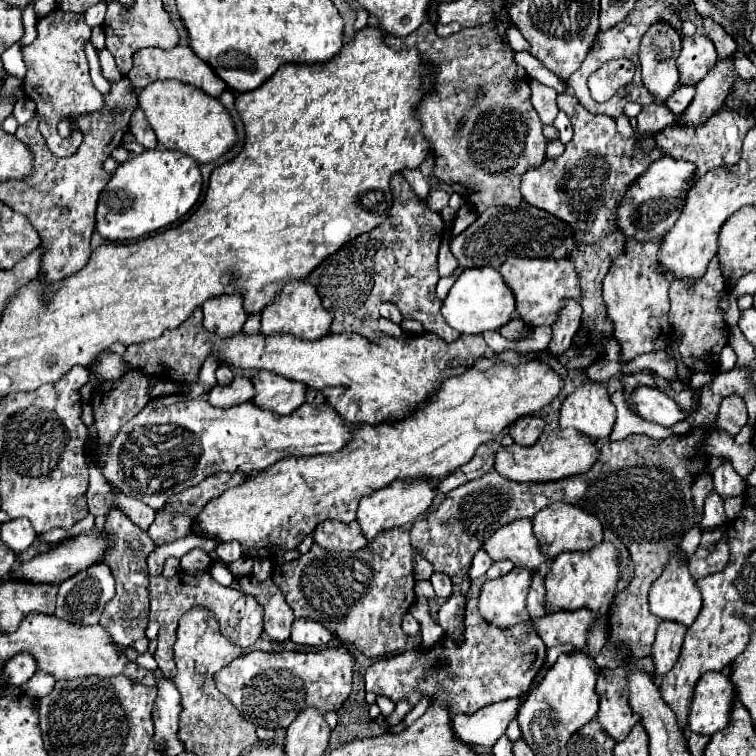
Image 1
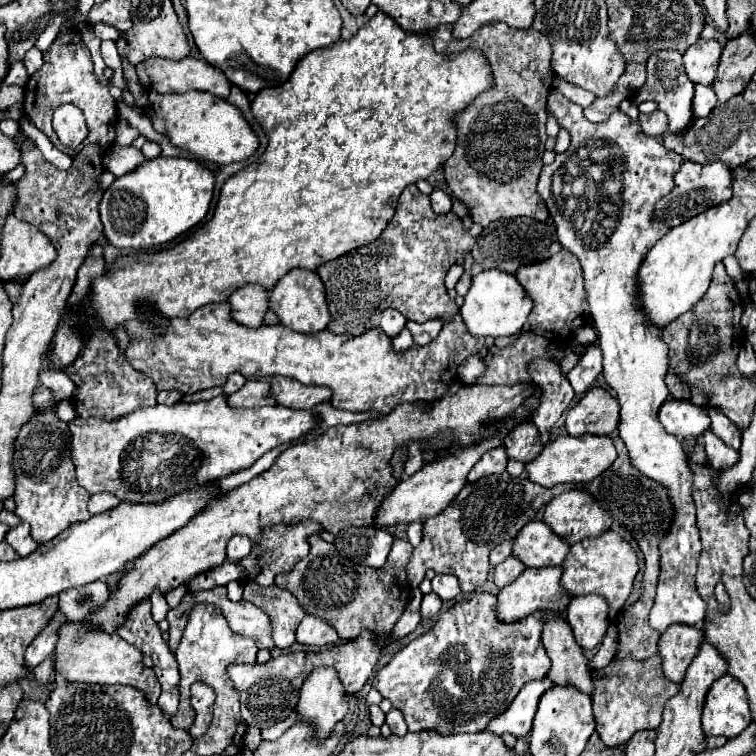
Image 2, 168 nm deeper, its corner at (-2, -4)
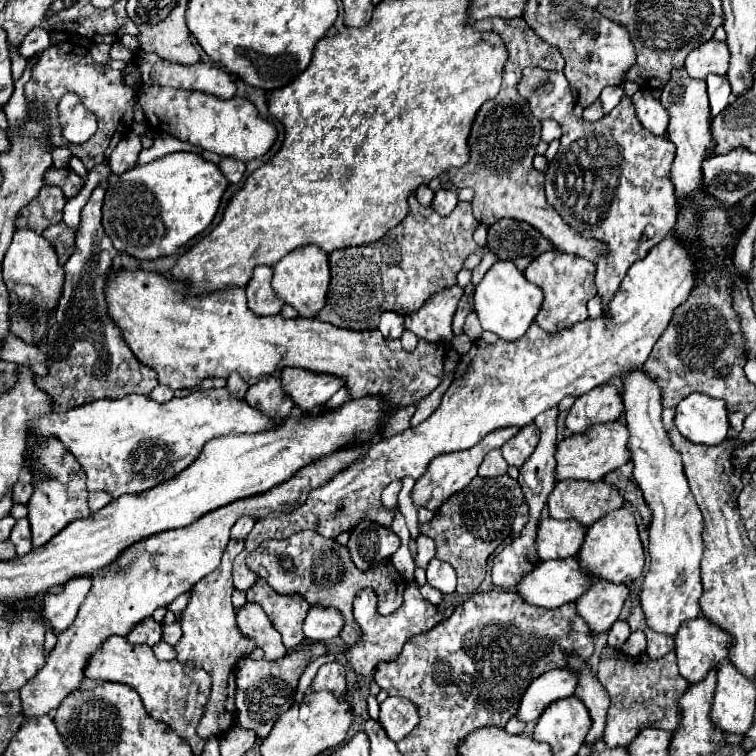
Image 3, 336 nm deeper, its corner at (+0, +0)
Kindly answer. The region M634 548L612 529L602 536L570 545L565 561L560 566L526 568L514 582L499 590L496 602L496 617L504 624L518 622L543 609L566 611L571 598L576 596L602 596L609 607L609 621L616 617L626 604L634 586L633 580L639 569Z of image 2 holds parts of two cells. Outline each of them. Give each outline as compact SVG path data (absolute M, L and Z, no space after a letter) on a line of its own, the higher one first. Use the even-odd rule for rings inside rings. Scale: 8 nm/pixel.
M612 529L606 530L602 536L581 541L570 545L570 550L561 563L562 573L560 585L570 598L576 596L602 596L609 607L609 621L616 621L616 617L626 604L634 586L633 580L639 569L638 556L634 548Z
M560 566L526 568L514 582L499 590L496 596L496 617L498 620L504 624L510 624L510 622L518 622L529 614L543 609L557 609L565 612L571 598L561 588L561 573Z

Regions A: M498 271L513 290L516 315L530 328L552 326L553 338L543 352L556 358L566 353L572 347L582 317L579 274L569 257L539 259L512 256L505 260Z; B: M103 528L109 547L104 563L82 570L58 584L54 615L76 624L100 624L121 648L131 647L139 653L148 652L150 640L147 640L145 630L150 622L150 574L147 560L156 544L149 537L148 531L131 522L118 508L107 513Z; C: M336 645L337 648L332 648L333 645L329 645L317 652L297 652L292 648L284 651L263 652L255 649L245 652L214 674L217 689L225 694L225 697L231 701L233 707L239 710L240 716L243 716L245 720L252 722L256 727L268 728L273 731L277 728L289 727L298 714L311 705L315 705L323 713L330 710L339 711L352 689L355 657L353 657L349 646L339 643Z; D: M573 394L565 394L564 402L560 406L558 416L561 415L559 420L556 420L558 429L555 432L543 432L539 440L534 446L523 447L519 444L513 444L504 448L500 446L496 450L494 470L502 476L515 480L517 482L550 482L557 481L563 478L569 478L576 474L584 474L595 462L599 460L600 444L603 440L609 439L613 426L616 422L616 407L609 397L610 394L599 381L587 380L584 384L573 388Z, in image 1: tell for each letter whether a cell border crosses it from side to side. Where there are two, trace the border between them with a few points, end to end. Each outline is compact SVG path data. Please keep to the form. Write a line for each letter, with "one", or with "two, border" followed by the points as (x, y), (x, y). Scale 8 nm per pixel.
A: two, border (579, 301), (572, 298), (568, 299), (562, 305), (557, 321), (551, 325)
B: two, border (104, 563), (110, 569), (110, 574), (114, 580), (114, 594), (104, 605), (98, 623)
C: one
D: two, border (559, 426), (563, 428), (573, 427), (599, 442)

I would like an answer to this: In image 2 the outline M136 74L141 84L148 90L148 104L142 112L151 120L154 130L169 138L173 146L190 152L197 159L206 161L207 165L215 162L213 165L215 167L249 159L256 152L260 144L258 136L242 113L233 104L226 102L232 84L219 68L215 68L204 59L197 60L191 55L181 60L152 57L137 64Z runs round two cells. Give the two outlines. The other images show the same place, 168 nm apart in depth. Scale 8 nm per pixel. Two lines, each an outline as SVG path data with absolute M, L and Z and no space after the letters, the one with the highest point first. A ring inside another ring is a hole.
M187 55L186 58L181 60L171 60L161 57L152 57L140 62L136 67L136 74L138 80L148 91L163 93L176 93L181 94L188 90L200 90L203 92L209 92L213 96L217 96L222 99L229 97L232 84L229 83L227 77L219 70L215 68L206 60L197 60L191 55Z
M188 90L181 94L148 91L148 104L142 109L154 130L169 138L169 142L215 167L249 159L260 144L258 136L242 113L226 99L209 92Z

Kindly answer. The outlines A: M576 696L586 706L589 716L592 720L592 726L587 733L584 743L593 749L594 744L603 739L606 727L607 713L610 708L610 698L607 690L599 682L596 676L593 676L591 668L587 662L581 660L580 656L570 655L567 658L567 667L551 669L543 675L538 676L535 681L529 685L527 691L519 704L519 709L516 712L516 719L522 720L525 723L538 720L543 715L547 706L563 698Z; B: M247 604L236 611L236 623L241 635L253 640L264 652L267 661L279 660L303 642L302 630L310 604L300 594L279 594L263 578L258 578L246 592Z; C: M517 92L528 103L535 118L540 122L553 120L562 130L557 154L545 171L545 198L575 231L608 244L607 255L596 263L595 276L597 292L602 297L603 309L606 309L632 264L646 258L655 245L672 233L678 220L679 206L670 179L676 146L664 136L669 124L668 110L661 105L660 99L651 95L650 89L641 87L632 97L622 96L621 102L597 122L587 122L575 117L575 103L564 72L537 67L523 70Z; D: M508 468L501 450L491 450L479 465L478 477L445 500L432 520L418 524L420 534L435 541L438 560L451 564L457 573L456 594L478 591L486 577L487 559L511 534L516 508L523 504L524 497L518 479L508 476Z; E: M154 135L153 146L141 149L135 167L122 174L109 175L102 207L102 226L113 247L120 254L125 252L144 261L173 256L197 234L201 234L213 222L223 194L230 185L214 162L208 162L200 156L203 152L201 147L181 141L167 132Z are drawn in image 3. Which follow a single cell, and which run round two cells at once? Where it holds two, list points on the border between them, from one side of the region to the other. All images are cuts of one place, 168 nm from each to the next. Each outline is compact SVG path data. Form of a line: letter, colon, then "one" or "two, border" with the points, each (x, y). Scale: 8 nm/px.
A: two, border (567, 667), (579, 672), (574, 695)
B: two, border (247, 603), (255, 602), (260, 606), (280, 634), (282, 643), (290, 650)
C: two, border (632, 97), (631, 102), (634, 105), (635, 114), (641, 126), (652, 133), (663, 136)
D: two, border (506, 474), (492, 476), (478, 477)
E: two, border (199, 155), (193, 151), (180, 150), (166, 153), (142, 165), (136, 165)

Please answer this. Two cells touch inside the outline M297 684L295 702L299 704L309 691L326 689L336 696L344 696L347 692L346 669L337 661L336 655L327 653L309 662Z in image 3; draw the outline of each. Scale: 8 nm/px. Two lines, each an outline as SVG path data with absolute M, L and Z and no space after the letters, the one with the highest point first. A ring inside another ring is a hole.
M327 653L325 655L319 656L316 658L316 660L309 662L307 668L303 670L304 672L297 684L298 687L297 692L295 692L295 702L293 704L299 704L299 702L301 702L303 699L303 696L311 691L310 684L312 683L313 679L315 679L314 677L317 676L316 673L319 671L318 669L321 668L323 664L327 664L336 660L336 655L333 653Z
M333 661L325 663L318 669L312 681L311 690L319 691L326 689L335 693L336 696L344 696L347 692L347 681L346 681L346 669L343 663L339 661Z

